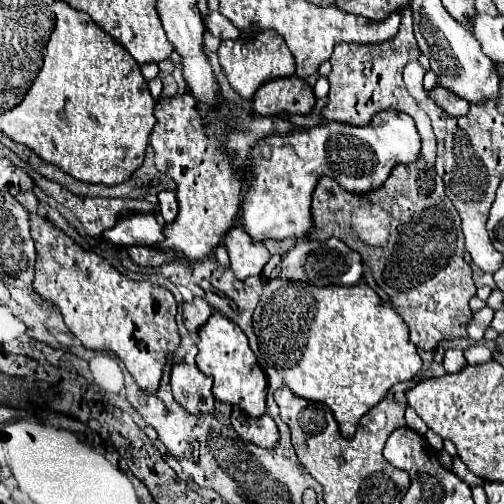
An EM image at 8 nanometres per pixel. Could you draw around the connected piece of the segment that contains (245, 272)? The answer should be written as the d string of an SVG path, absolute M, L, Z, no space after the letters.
M231 228L225 234L225 248L231 258L231 270L239 280L261 274L263 266L269 262L271 254L265 244L253 242L243 228Z

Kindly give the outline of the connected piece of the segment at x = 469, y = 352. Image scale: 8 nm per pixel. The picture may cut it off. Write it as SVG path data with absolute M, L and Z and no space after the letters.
M473 344L471 348L465 350L465 360L467 364L481 364L481 362L487 362L491 358L491 350L485 346L485 344Z

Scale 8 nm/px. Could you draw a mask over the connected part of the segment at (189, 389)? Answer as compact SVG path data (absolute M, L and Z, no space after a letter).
M177 362L171 370L171 390L175 400L189 412L213 412L213 380L199 372L197 364Z

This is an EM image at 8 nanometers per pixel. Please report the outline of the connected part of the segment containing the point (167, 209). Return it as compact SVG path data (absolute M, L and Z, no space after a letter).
M163 190L157 194L159 198L159 210L161 210L161 216L163 220L169 224L175 220L177 212L179 212L179 204L177 204L177 196L173 190Z

